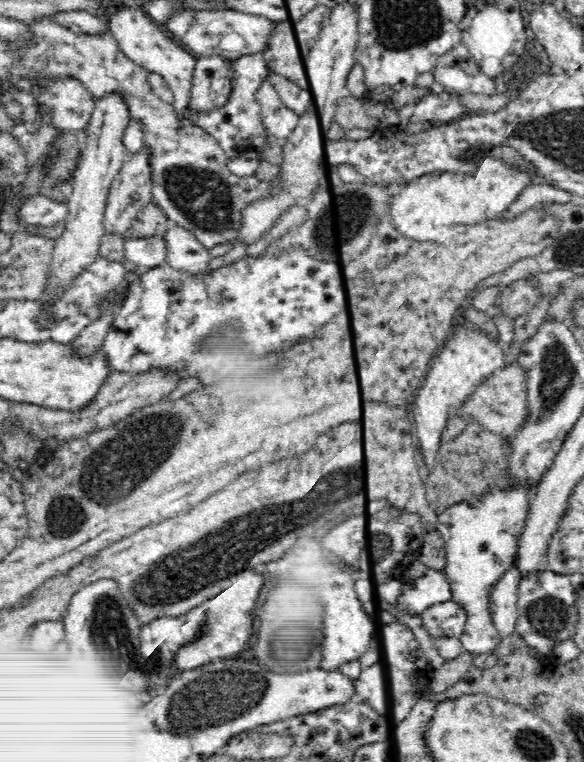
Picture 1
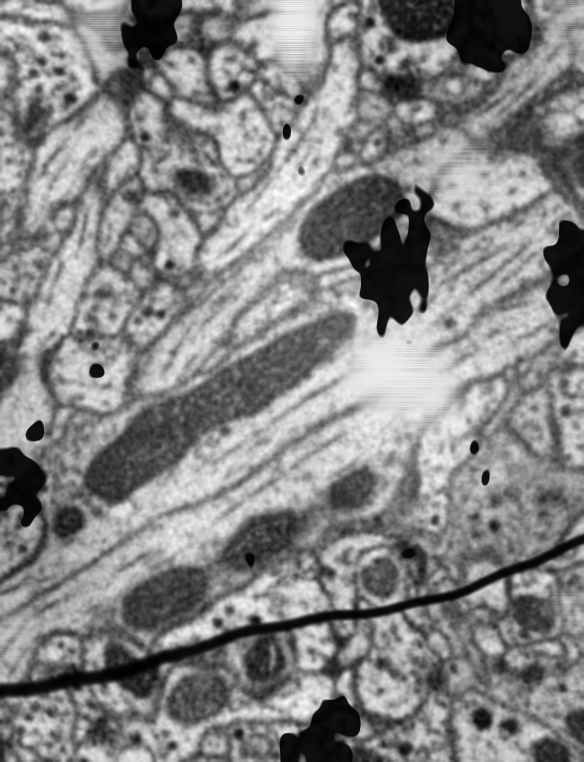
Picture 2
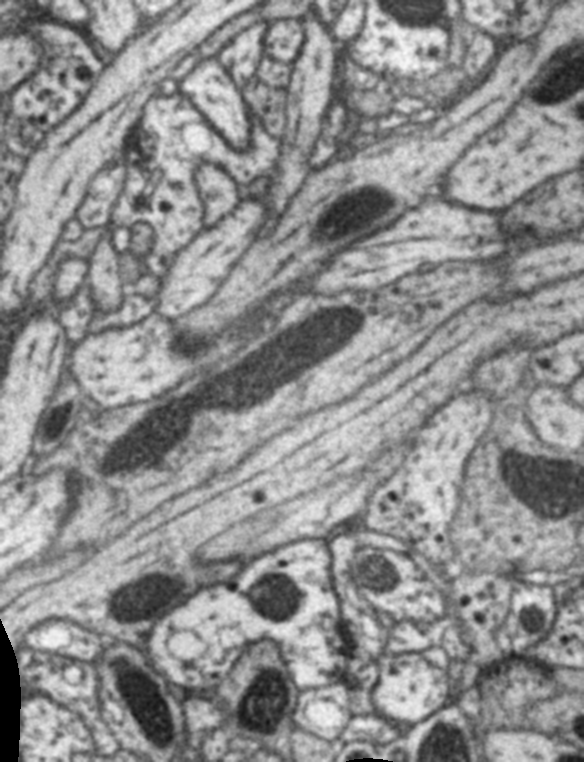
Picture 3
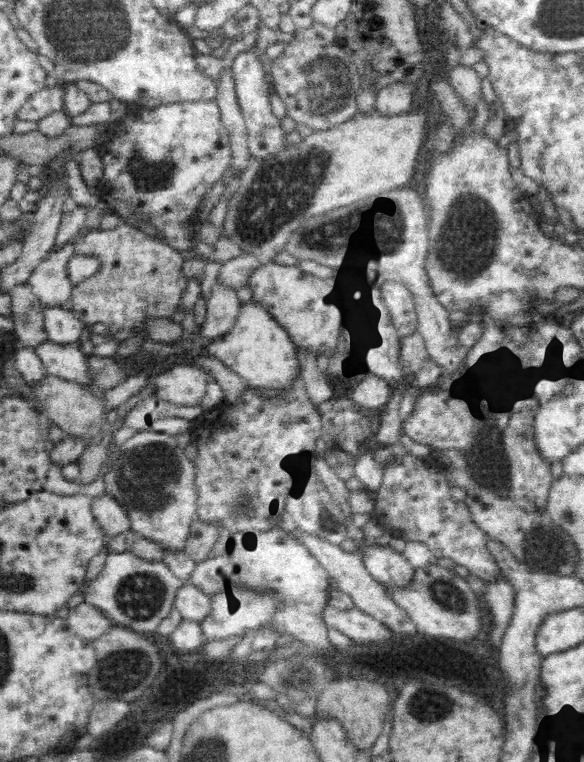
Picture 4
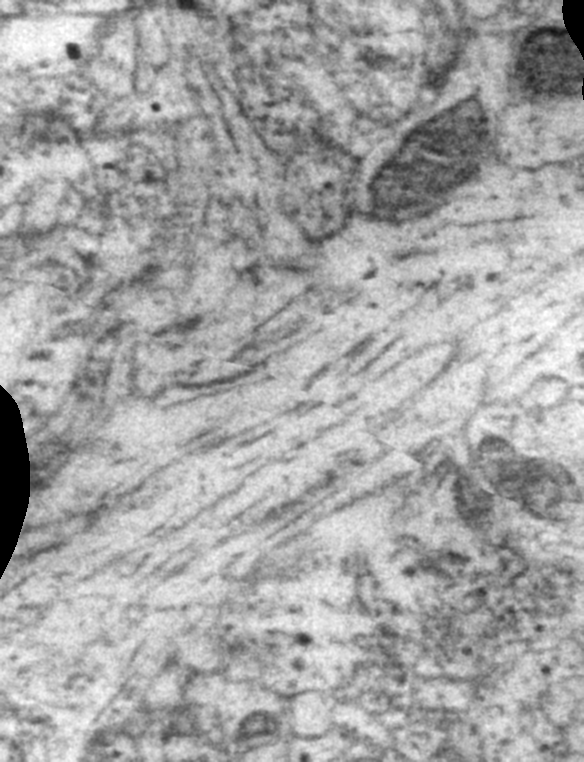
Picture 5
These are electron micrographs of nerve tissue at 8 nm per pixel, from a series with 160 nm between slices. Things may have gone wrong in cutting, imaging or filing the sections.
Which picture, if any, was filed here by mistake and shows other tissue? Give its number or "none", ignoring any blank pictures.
4

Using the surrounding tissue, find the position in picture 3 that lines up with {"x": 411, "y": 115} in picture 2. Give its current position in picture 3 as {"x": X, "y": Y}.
{"x": 410, "y": 112}

